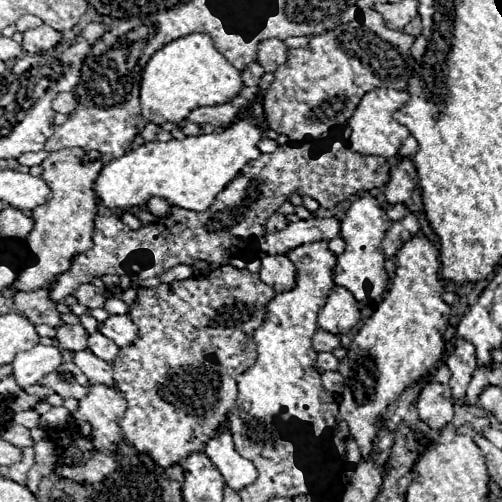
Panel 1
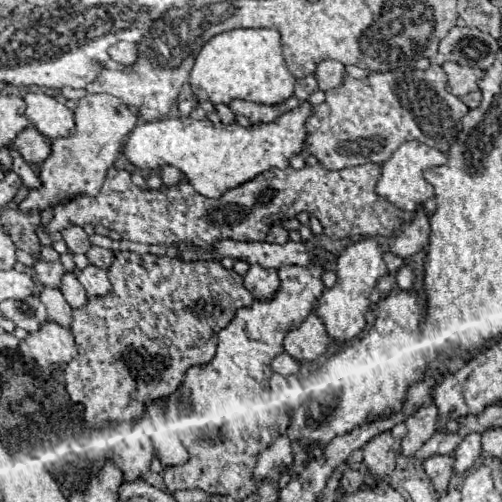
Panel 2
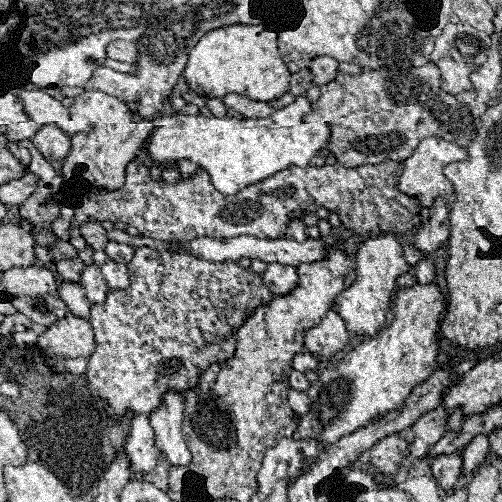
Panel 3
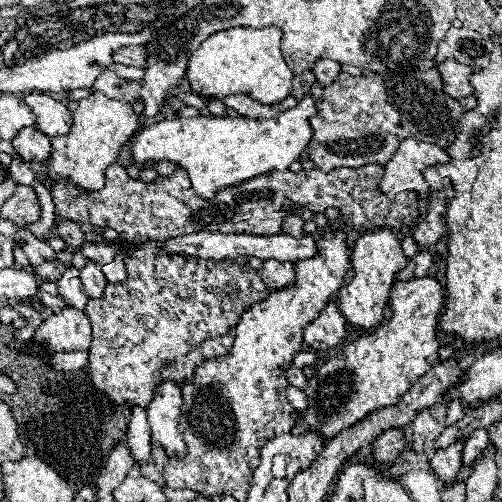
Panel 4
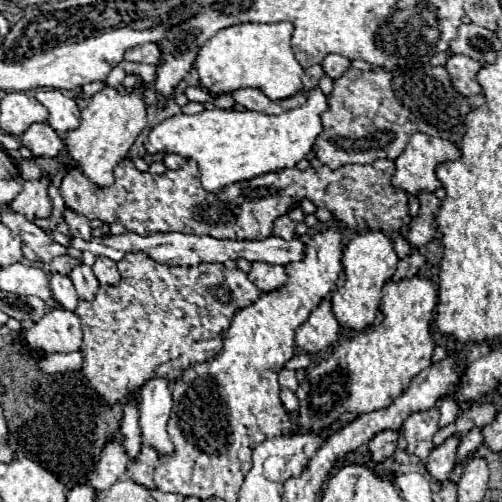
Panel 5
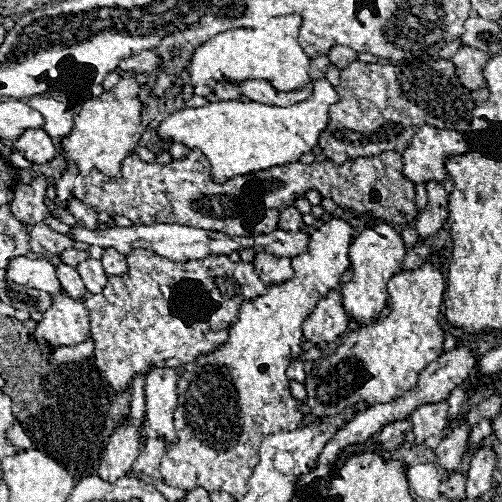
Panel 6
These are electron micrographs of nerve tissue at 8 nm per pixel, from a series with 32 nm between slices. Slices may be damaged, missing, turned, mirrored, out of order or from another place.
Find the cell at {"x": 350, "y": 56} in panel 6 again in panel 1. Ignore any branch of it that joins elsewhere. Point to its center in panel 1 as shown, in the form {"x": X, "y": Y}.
{"x": 273, "y": 53}

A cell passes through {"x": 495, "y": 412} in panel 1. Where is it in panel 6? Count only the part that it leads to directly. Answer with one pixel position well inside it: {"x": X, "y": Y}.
{"x": 450, "y": 452}

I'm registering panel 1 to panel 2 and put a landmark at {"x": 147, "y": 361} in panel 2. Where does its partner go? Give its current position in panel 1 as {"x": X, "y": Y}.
{"x": 196, "y": 385}

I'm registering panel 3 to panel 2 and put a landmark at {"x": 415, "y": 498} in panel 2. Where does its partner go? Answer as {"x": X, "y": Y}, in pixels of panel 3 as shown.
{"x": 420, "y": 501}

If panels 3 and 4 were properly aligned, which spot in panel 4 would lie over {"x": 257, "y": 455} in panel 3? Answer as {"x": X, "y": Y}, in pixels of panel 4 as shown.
{"x": 254, "y": 451}

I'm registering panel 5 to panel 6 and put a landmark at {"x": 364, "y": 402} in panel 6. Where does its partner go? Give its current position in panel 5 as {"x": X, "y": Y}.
{"x": 357, "y": 409}

